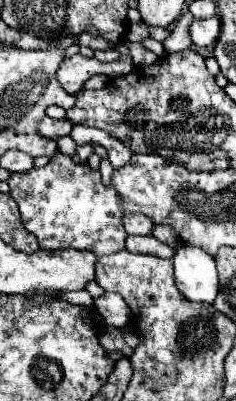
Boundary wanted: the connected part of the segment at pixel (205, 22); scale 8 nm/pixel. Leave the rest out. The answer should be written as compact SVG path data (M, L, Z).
M219 17L195 19L189 27L189 37L197 47L211 47L219 35Z

